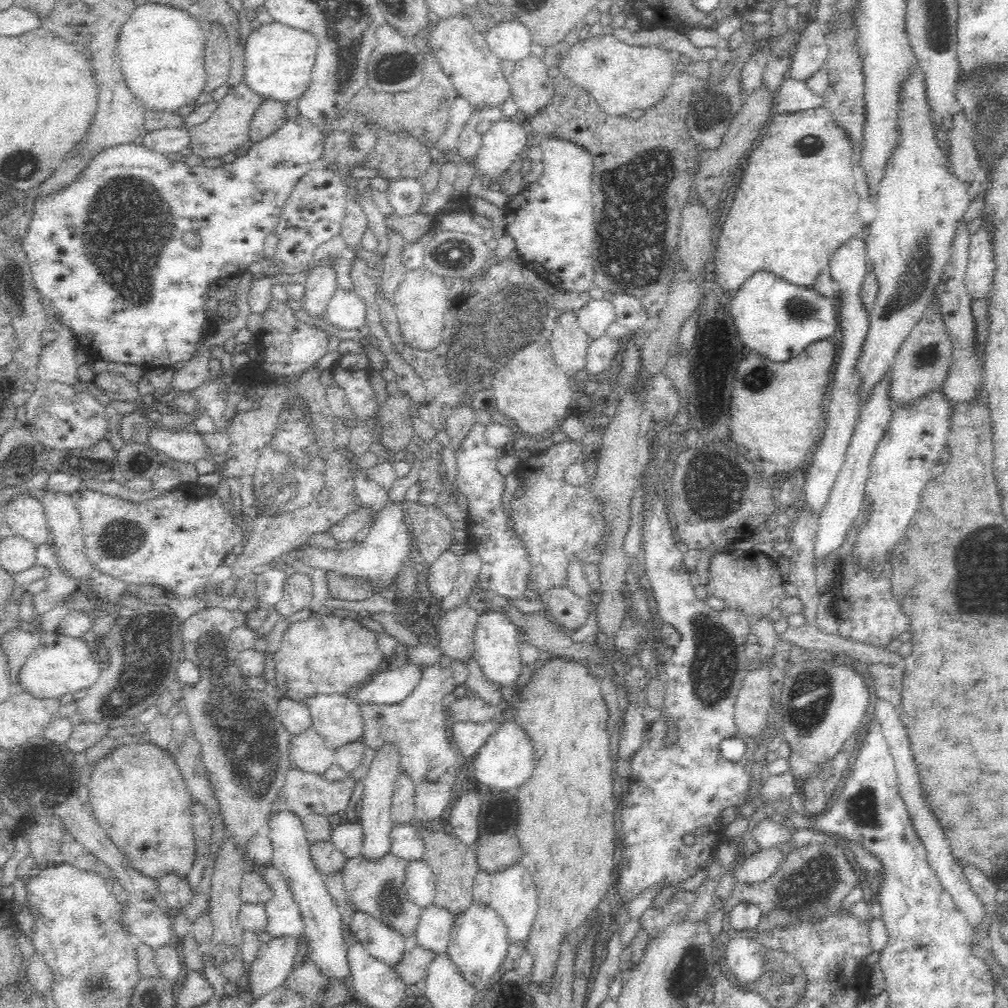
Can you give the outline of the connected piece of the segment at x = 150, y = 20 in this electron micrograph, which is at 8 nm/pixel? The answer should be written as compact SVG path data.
M156 2L136 5L118 34L118 52L122 56L122 72L130 92L144 104L144 110L176 112L178 108L194 102L202 96L208 78L205 68L207 31L200 20L184 10Z

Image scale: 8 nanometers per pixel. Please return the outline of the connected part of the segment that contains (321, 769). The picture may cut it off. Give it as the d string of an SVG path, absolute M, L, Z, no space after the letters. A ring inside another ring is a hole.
M310 728L298 734L291 734L289 759L291 766L300 770L323 774L335 763L335 752Z

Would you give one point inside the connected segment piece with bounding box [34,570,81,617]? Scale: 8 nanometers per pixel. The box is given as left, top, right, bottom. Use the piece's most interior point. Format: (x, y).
(59, 585)

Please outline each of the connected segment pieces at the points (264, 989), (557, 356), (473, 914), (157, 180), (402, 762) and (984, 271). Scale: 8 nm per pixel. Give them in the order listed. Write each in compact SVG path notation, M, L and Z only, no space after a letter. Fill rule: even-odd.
M280 934L263 937L257 958L249 965L250 984L255 999L280 987L293 970L298 952L298 936Z
M560 311L551 338L550 346L554 360L568 376L585 368L586 351L592 338L581 329L577 311Z
M470 904L466 910L458 914L454 921L446 950L449 960L458 968L462 979L475 991L484 991L491 986L498 975L499 967L505 960L508 948L506 928L498 914L492 908L484 908Z
M299 111L294 115L287 115L284 122L267 138L252 144L247 152L239 153L239 156L230 163L214 162L214 166L210 164L210 166L190 167L183 162L183 159L178 162L170 161L164 155L145 148L138 141L104 150L61 193L49 199L37 200L33 221L30 222L28 232L22 242L35 288L51 312L61 318L67 334L77 340L77 346L88 356L105 360L110 364L140 366L144 371L154 367L172 367L176 362L186 364L198 356L200 344L219 324L217 316L210 317L204 310L206 300L211 295L211 283L225 281L229 275L240 274L250 264L263 258L263 244L266 237L275 232L275 226L280 220L283 206L290 198L294 187L306 173L314 168L314 162L321 160L323 153L324 142L320 126L314 124ZM186 232L198 232L202 238L202 246L188 248L182 242L182 236Z
M438 662L424 669L421 683L401 703L378 704L377 702L358 702L358 710L362 719L362 734L359 740L362 740L366 748L372 748L375 754L385 746L394 749L394 753L398 757L397 775L404 775L413 783L415 791L415 818L421 824L424 824L424 820L428 822L428 825L440 822L440 816L444 814L446 806L450 804L452 789L456 786L458 778L460 778L462 766L466 768L460 753L450 741L451 727L446 721L448 712L442 708L442 699L447 694L452 693L455 688L457 686L455 685L451 669L440 666Z
M982 227L969 237L964 284L972 302L986 300L992 289L994 261L988 233Z

